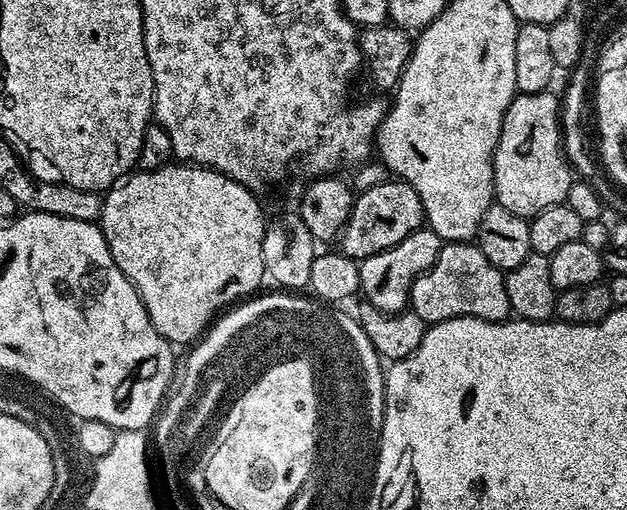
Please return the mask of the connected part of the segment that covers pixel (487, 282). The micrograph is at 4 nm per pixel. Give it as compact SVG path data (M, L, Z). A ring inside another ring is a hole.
M475 242L445 243L441 247L434 267L429 272L423 272L422 275L417 276L415 282L412 283L408 299L410 310L414 314L418 314L418 318L422 318L425 325L428 326L440 324L444 320L459 316L473 316L490 322L507 320L512 307L510 306L510 298L506 298L504 278L505 273L501 269L495 268L490 262L490 258L486 258L486 254L482 254L479 244Z

